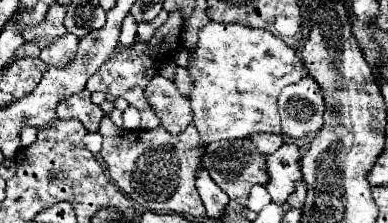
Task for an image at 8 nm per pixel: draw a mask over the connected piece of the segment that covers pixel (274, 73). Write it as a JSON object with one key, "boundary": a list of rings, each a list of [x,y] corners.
{"boundary":[[[209,22],[199,30],[199,42],[193,50],[193,62],[189,66],[191,78],[195,82],[193,92],[189,94],[191,110],[195,114],[193,124],[197,126],[201,138],[209,142],[217,140],[235,140],[235,138],[249,138],[255,132],[281,132],[281,120],[277,110],[277,98],[283,86],[303,80],[309,72],[299,60],[297,52],[287,46],[281,38],[273,36],[267,30],[249,28],[243,24],[221,24]]]}

